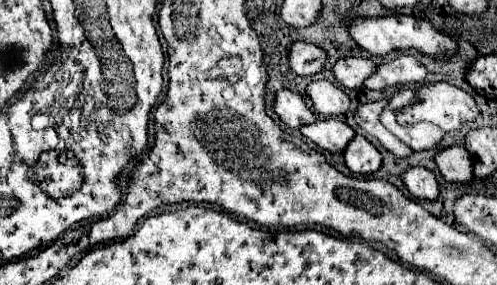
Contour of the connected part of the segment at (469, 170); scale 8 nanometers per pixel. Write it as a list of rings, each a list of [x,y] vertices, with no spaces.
[[[461,145],[441,149],[435,157],[441,175],[447,181],[469,181],[473,179],[473,159],[469,151]]]

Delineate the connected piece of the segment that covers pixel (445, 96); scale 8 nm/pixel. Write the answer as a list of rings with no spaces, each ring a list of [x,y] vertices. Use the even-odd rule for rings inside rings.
[[[443,81],[423,85],[423,87],[415,89],[415,95],[421,97],[423,103],[415,103],[413,107],[403,110],[396,117],[397,122],[404,127],[411,126],[415,121],[429,121],[429,123],[439,125],[443,131],[455,131],[455,129],[459,129],[459,125],[469,123],[479,115],[479,107],[467,91],[463,91],[455,85],[443,83]]]

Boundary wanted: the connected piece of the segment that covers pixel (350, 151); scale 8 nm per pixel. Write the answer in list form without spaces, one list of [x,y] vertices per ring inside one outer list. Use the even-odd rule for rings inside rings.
[[[355,135],[343,151],[345,165],[353,173],[375,173],[381,167],[381,153],[361,135]]]

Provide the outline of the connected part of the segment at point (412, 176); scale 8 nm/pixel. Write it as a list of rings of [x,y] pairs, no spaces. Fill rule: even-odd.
[[[409,167],[403,173],[403,183],[407,191],[417,199],[433,201],[439,195],[439,185],[435,181],[435,175],[425,167]]]

